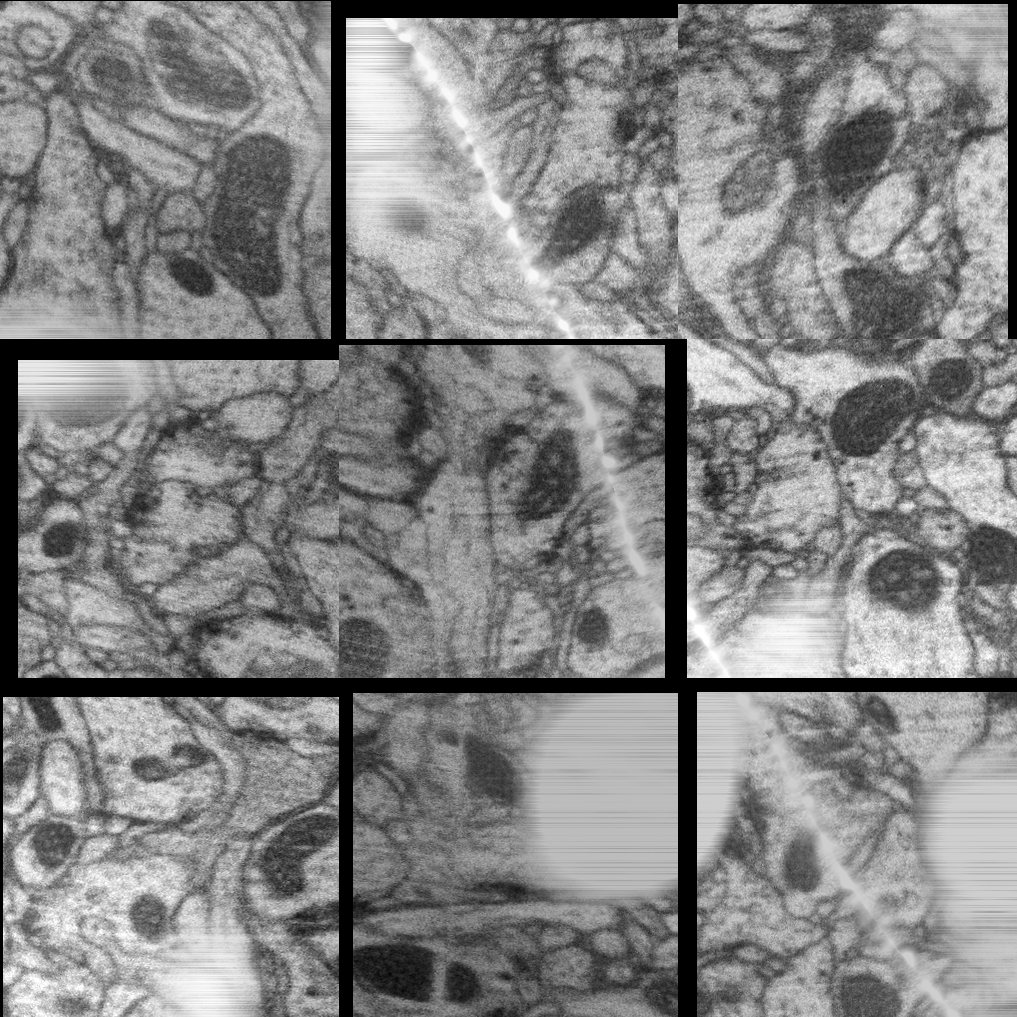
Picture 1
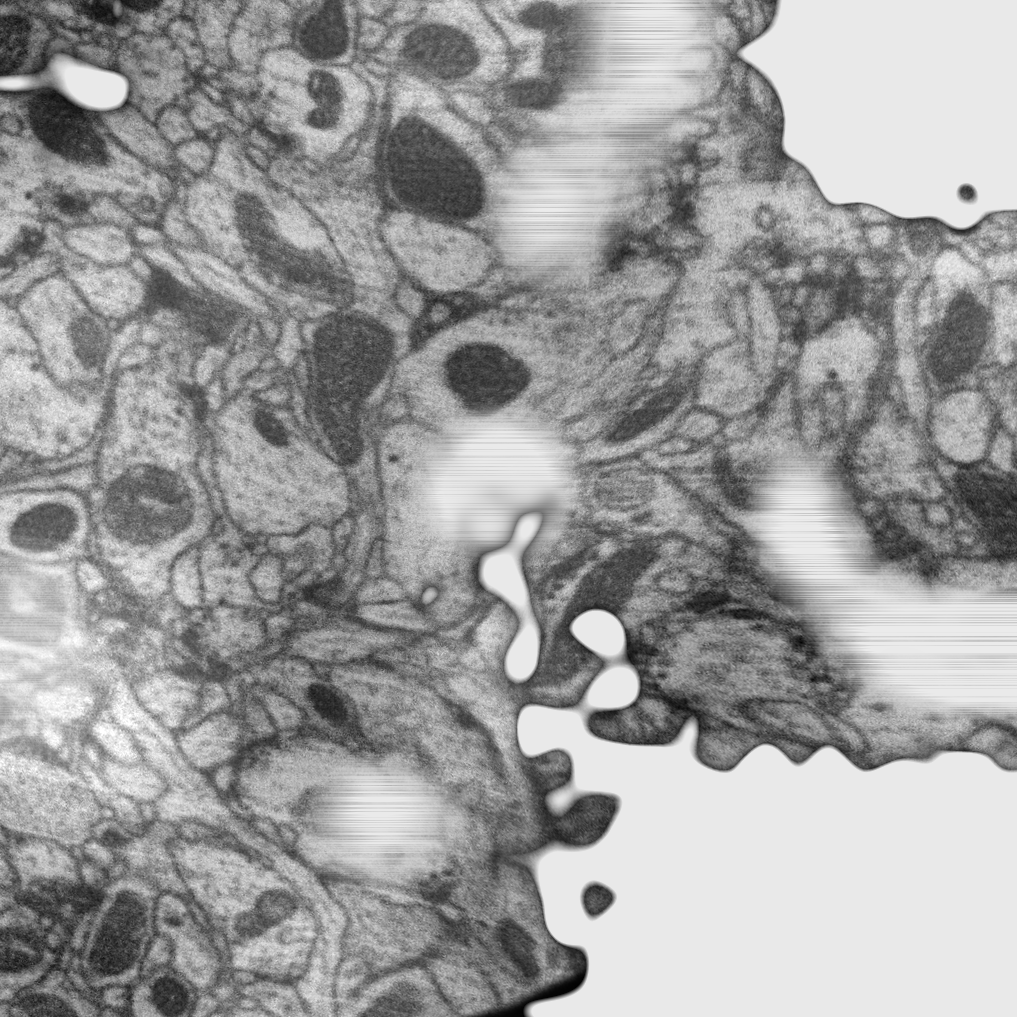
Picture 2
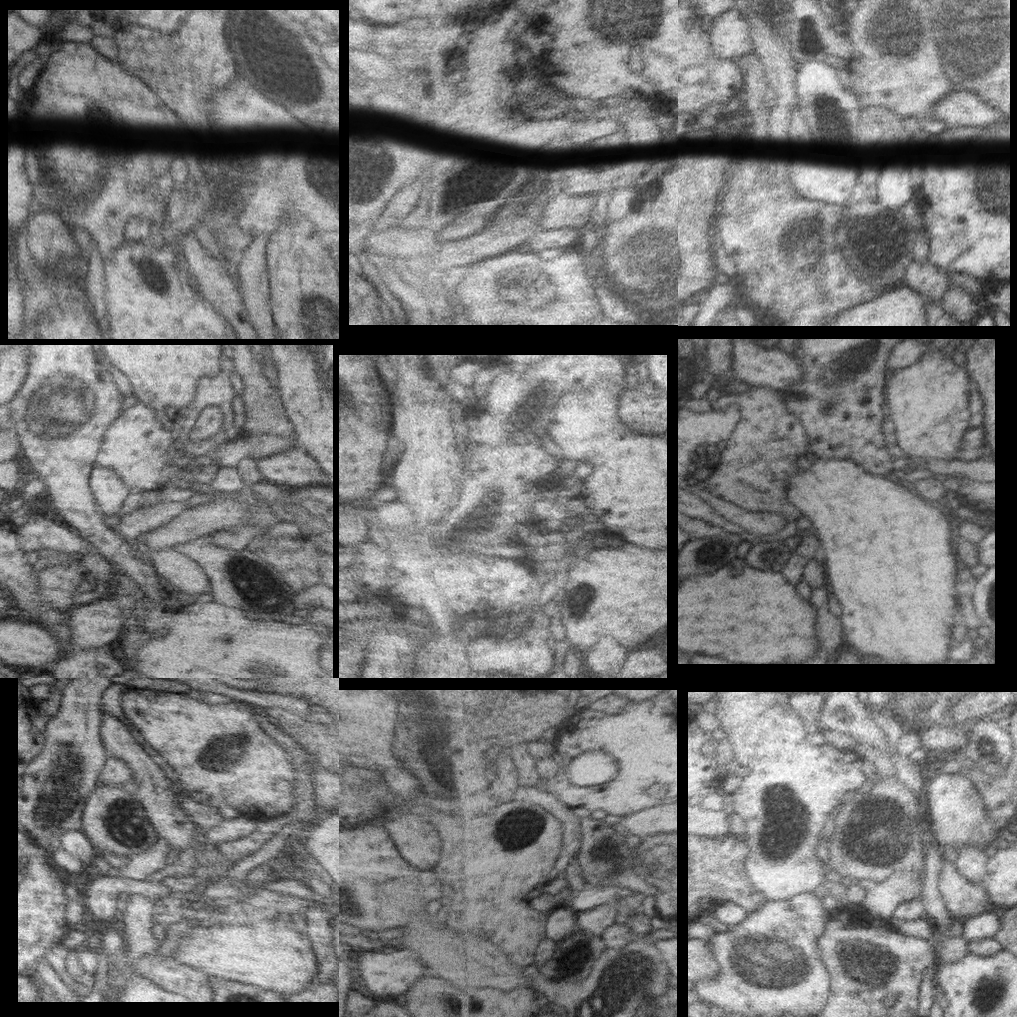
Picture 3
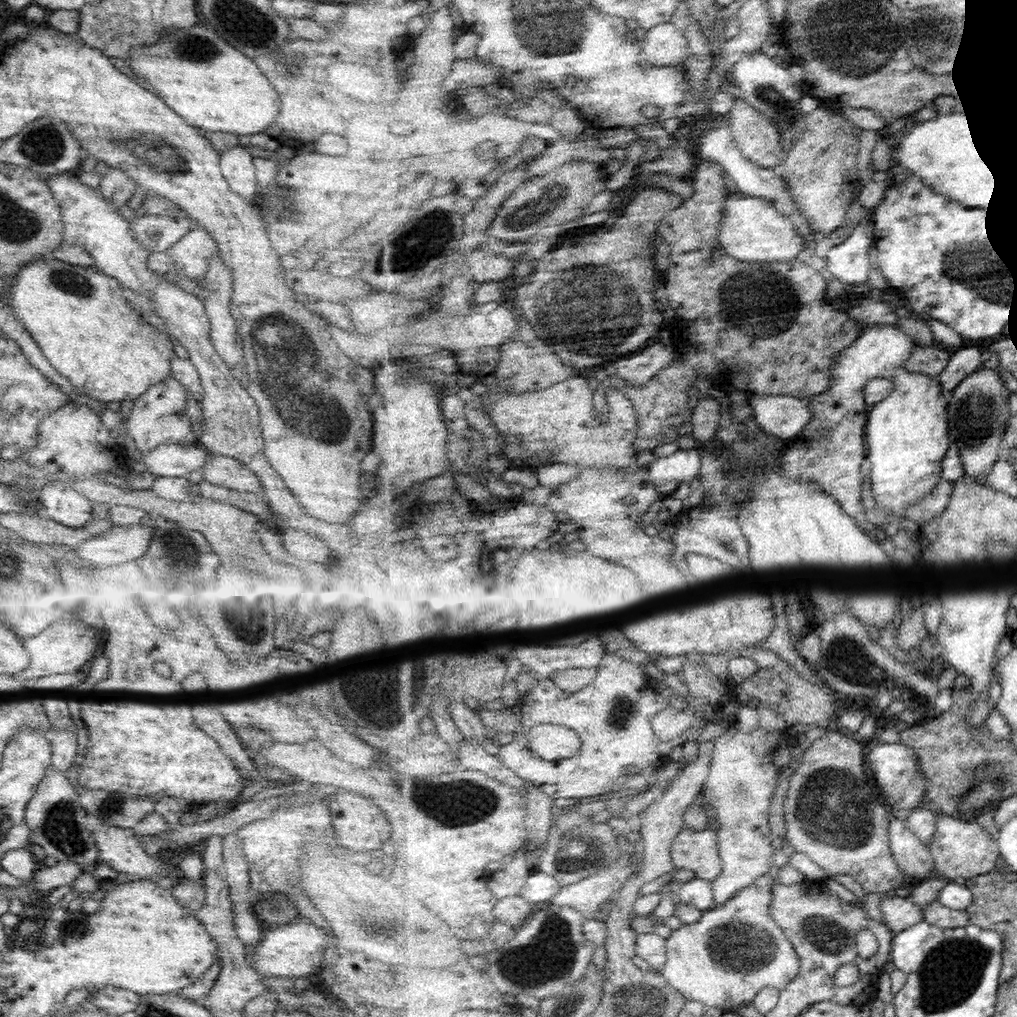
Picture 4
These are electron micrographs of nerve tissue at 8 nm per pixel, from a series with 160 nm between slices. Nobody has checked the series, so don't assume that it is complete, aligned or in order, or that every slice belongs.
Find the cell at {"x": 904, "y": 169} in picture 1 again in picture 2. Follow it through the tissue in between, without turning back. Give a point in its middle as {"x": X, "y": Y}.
{"x": 960, "y": 429}

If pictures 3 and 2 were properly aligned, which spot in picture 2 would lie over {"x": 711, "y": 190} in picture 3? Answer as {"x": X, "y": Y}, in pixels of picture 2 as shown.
{"x": 825, "y": 424}

